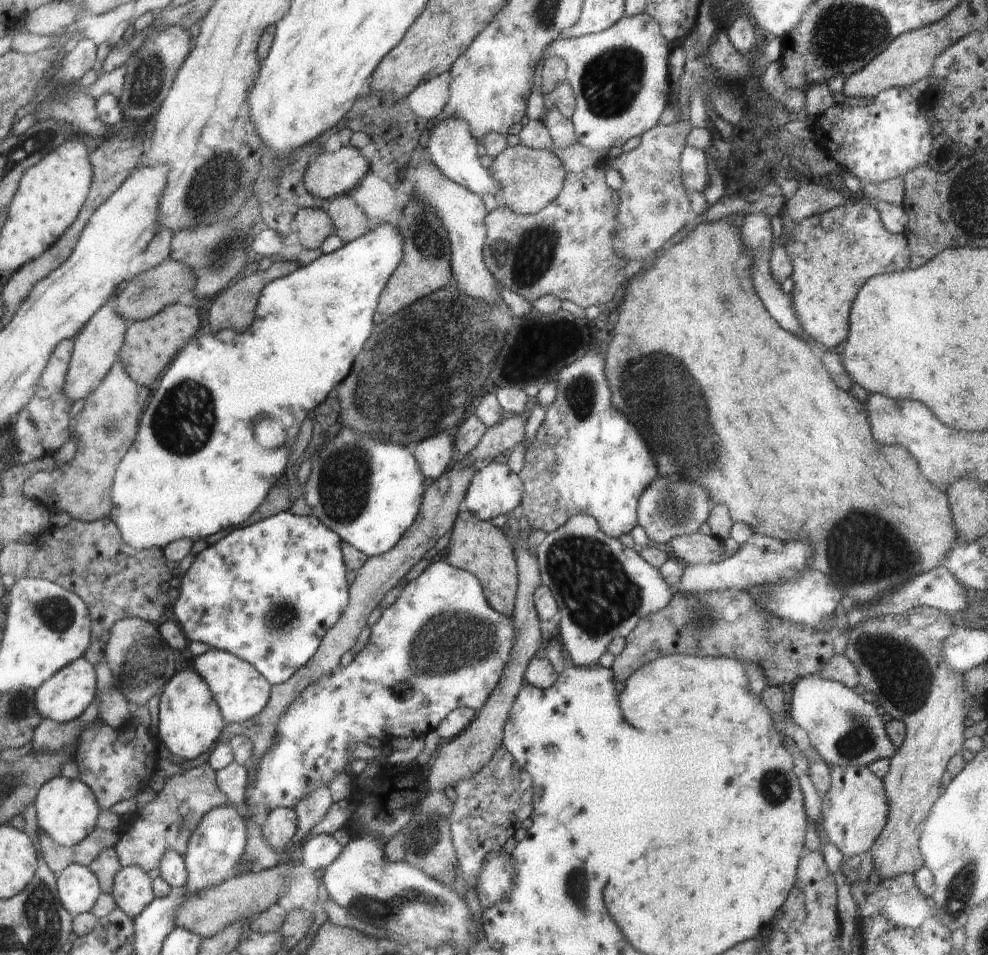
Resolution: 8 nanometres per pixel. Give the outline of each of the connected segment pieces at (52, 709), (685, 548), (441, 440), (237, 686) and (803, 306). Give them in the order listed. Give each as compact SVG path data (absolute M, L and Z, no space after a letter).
M81 657L40 684L40 688L35 691L35 706L42 718L65 724L79 719L80 714L87 711L88 704L95 700L96 694L97 678L94 666L86 658Z
M700 532L674 536L669 551L684 564L717 564L726 558L723 542Z
M438 432L426 440L413 446L412 456L416 458L420 472L424 474L424 478L431 482L436 478L440 478L446 468L452 462L452 449L454 448L453 432Z
M210 648L205 654L197 656L194 660L194 668L195 672L207 682L228 724L244 723L263 712L270 703L270 683L266 677L262 676L252 664L241 660L234 654Z
M860 196L851 197L847 202L844 202L844 204L840 204L837 208L828 210L827 212L810 216L810 218L806 217L802 222L792 222L786 214L786 209L782 210L781 216L782 222L784 223L784 230L786 231L785 233L792 237L784 245L793 268L791 275L791 280L794 282L794 289L792 290L791 295L792 310L794 310L794 314L798 316L800 324L802 324L802 330L804 330L804 334L806 334L808 339L811 339L811 341L817 341L820 345L823 344L824 346L827 346L829 350L836 346L840 346L841 343L844 344L847 340L849 334L849 315L852 304L854 303L856 294L858 294L858 290L864 286L864 282L866 282L868 278L872 278L872 276L892 274L894 272L902 272L902 270L908 269L908 264L910 263L910 250L908 249L907 239L904 234L890 234L890 232L888 232L888 230L886 230L882 225L878 208L876 208L870 200L865 200Z

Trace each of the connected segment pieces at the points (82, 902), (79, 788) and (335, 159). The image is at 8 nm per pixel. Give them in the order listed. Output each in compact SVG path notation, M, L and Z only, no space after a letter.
M72 864L55 877L60 903L71 916L88 913L102 893L99 878L86 866Z
M49 779L39 789L34 802L37 828L44 832L55 845L76 846L87 839L97 827L98 814L101 811L95 793L79 779Z
M344 146L336 152L320 152L304 176L307 192L318 199L340 197L350 192L369 172L369 162L358 148Z

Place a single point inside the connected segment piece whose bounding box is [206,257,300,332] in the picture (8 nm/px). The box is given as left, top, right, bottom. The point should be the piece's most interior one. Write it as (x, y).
(235, 307)

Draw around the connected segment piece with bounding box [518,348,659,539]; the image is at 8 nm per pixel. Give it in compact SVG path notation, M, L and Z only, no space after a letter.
M592 348L589 352L586 352L580 360L576 360L574 364L566 366L560 376L558 376L558 396L554 400L553 404L548 406L546 410L545 420L542 422L542 426L538 428L538 433L534 439L534 442L528 446L526 456L524 456L524 468L518 474L518 478L522 480L522 486L524 486L524 494L520 498L520 504L524 509L523 516L528 520L528 524L532 526L533 530L542 530L545 533L550 534L554 530L561 528L572 516L578 514L590 514L596 518L598 522L598 528L600 532L612 536L614 539L619 539L624 534L631 533L631 531L638 525L637 522L637 507L640 496L644 493L644 490L659 476L658 468L656 468L656 462L652 458L652 452L648 450L648 444L646 440L640 436L640 432L636 430L636 426L622 414L618 412L614 406L612 406L612 394L610 392L610 386L606 382L606 376L604 376L604 360L605 356L602 354L600 348Z

